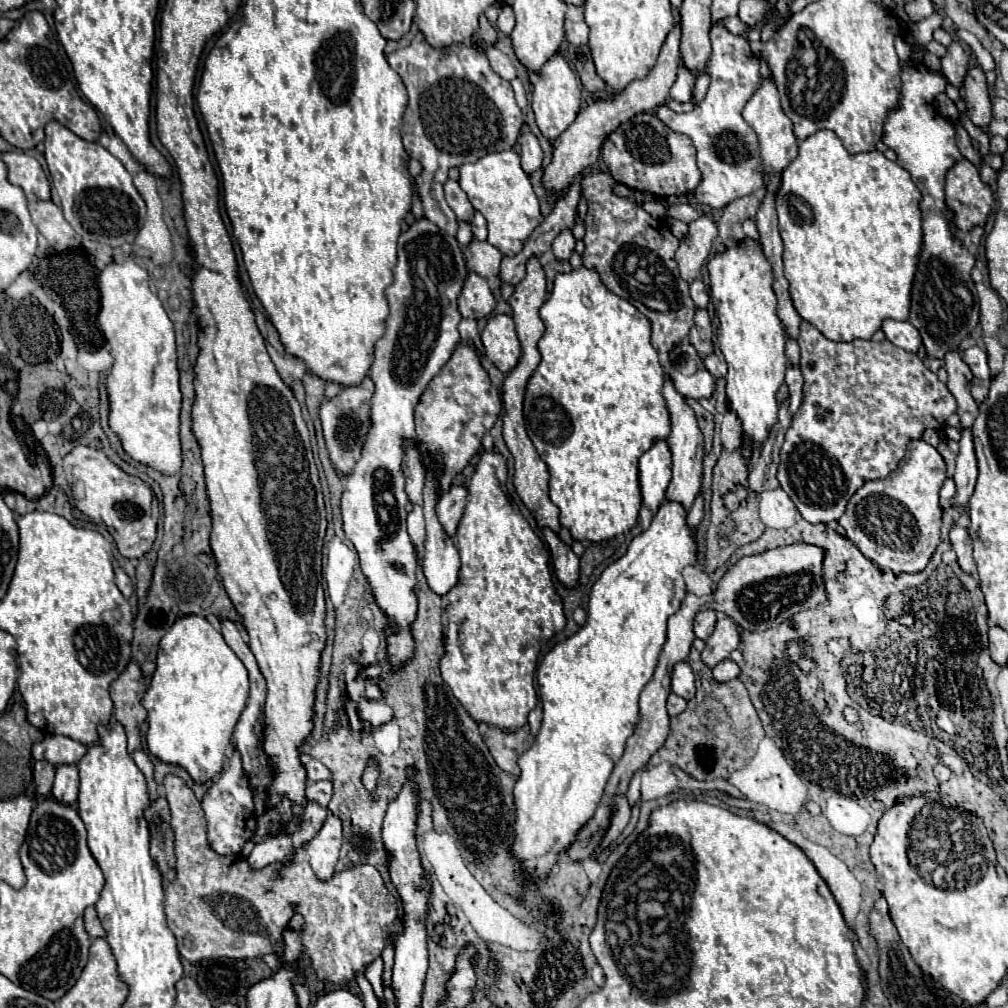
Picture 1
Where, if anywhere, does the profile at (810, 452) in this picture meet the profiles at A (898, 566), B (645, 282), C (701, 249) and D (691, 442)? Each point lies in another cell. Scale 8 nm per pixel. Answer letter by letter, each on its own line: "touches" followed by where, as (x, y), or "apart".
A: touches (878, 478)
B: apart
C: apart
D: apart

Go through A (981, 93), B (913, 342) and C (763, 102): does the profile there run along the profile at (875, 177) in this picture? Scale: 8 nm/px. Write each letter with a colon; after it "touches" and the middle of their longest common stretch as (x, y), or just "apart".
A: apart
B: touches (892, 319)
C: touches (793, 159)

